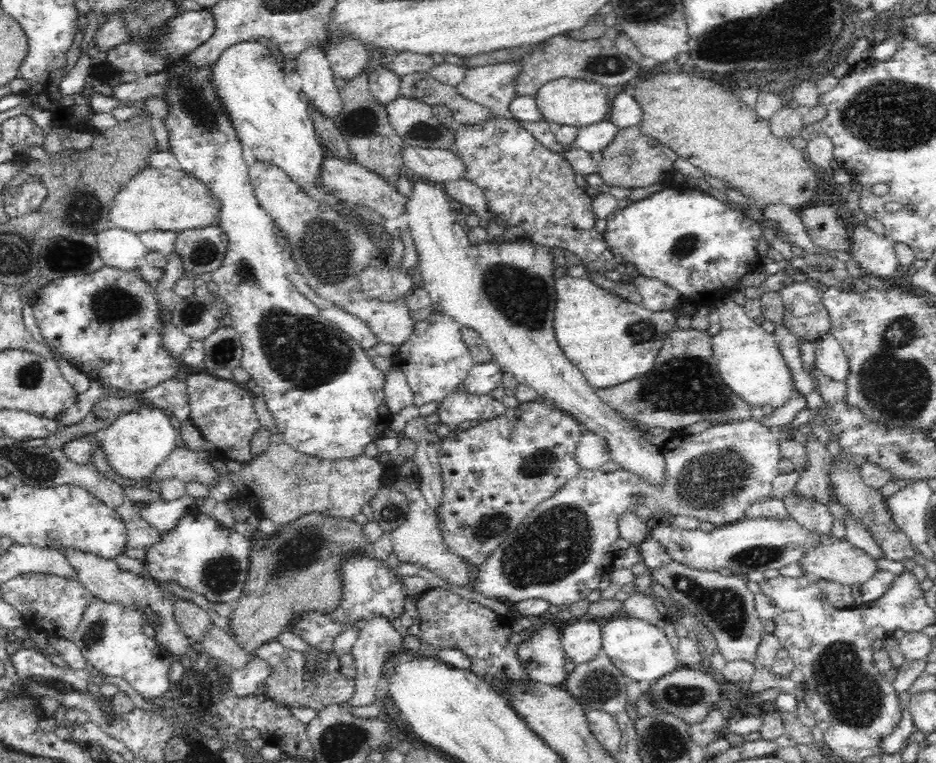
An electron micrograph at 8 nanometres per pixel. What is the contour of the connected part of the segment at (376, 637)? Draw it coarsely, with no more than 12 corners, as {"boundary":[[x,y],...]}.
{"boundary":[[388,617],[360,626],[350,650],[356,692],[347,706],[368,706],[403,632]]}

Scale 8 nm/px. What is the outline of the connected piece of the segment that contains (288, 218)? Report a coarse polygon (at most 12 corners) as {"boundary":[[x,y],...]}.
{"boundary":[[279,166],[249,182],[314,292],[399,348],[416,332],[406,302],[358,292],[380,264],[362,225],[312,200]]}

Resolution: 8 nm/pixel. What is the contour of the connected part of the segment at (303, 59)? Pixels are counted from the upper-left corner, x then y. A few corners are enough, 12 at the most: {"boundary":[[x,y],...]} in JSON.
{"boundary":[[312,45],[295,59],[303,93],[335,119],[342,99],[325,47]]}

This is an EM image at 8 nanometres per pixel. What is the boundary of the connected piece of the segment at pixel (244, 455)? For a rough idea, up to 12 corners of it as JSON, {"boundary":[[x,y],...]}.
{"boundary":[[192,371],[190,420],[215,459],[252,459],[250,390]]}

